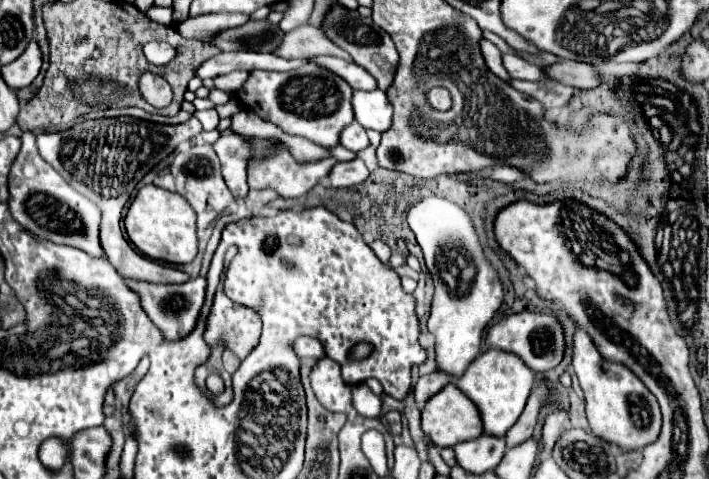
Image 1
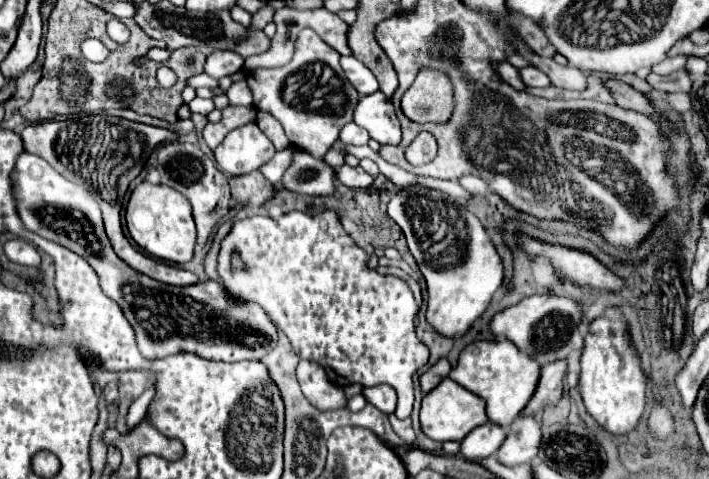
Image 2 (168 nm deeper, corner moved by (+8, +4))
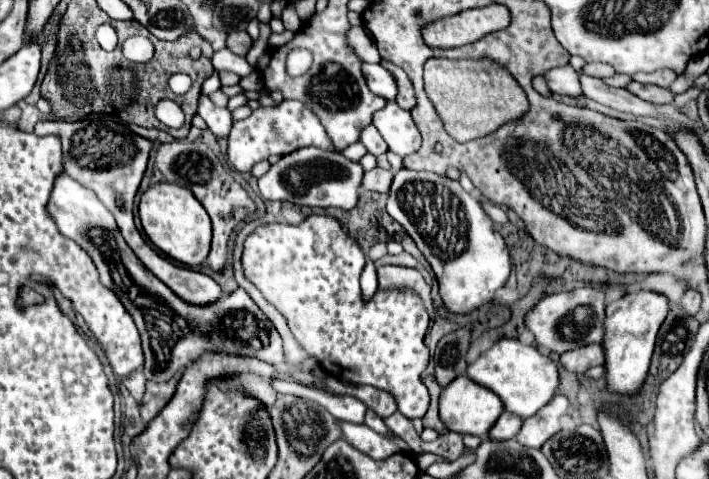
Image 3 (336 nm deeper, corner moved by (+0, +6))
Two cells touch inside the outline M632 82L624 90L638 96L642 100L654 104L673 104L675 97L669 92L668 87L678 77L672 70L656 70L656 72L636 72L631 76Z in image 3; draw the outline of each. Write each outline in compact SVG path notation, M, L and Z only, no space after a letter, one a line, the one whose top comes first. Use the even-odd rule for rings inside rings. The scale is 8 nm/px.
M656 70L656 72L645 73L636 72L631 76L632 81L640 82L641 84L653 84L660 87L669 87L672 82L678 77L672 70Z
M632 81L624 87L624 90L629 91L634 96L638 96L642 100L654 102L654 104L673 104L675 102L675 97L669 92L668 87Z

